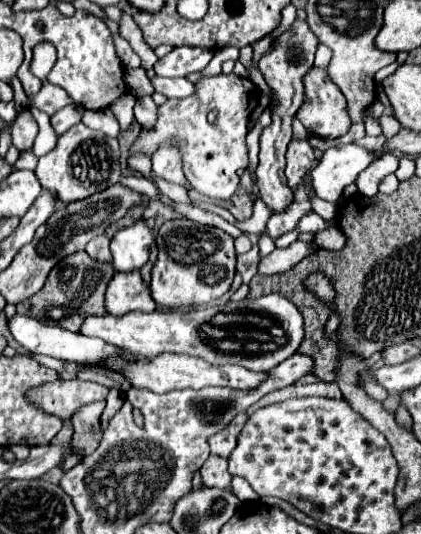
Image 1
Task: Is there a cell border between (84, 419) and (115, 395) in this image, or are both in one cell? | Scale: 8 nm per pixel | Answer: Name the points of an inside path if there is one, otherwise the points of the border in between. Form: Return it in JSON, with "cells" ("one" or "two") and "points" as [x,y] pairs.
{"cells":"two","points":[[103,427],[101,427],[100,420],[101,415],[103,414],[105,407],[107,406],[106,400]]}

